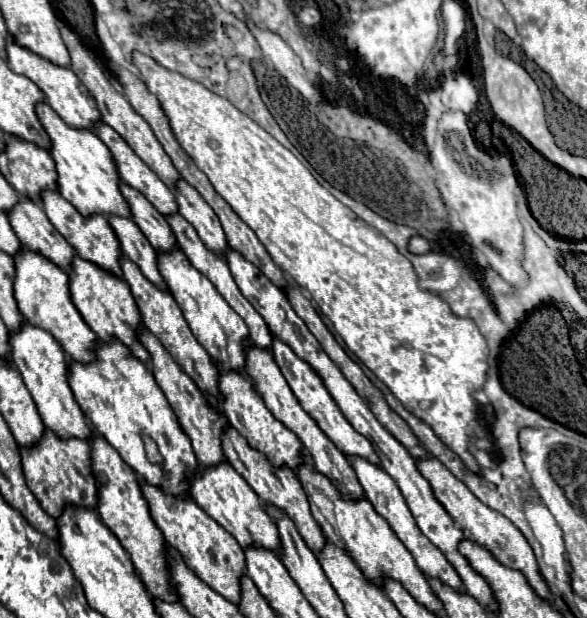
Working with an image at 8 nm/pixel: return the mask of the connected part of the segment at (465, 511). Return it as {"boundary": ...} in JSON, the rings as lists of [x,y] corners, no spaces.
{"boundary":[[[428,455],[424,459],[416,459],[416,467],[418,471],[422,473],[422,477],[430,483],[432,491],[434,491],[434,497],[440,501],[440,505],[448,511],[448,515],[454,519],[454,523],[468,535],[472,537],[476,543],[484,545],[502,565],[506,567],[512,567],[512,569],[518,569],[526,575],[528,583],[534,587],[534,591],[544,597],[544,599],[550,599],[550,591],[548,591],[548,585],[546,581],[542,579],[540,571],[538,571],[538,565],[536,565],[536,557],[532,553],[532,547],[528,545],[528,541],[524,539],[524,535],[504,517],[500,515],[498,511],[490,509],[488,505],[484,505],[480,499],[474,497],[474,493],[462,483],[458,481],[444,463],[440,463],[436,457]]]}

